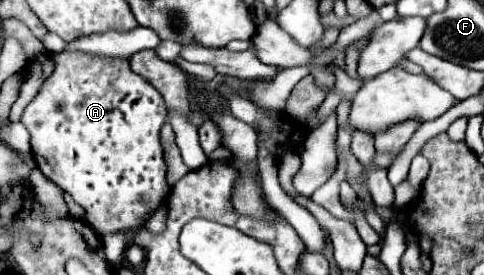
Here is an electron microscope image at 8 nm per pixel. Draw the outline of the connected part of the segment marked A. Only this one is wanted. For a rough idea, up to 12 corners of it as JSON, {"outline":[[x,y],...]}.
{"outline":[[52,53],[38,169],[98,233],[168,193],[162,95],[128,61]]}

